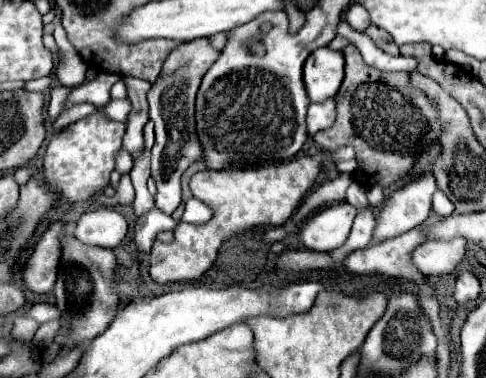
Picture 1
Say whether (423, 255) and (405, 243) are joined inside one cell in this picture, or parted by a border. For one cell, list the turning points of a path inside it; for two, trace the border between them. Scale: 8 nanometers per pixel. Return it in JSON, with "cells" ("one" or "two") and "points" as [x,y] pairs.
{"cells":"two","points":[[428,279],[420,272],[416,265],[413,265],[412,254],[418,246],[421,246],[429,239]]}

